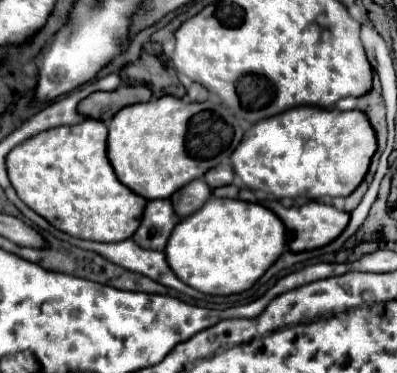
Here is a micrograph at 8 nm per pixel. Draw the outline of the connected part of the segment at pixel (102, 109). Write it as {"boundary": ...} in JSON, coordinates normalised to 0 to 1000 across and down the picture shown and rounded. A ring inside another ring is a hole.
{"boundary":[[[307,228],[277,249],[262,249],[262,244],[232,249],[196,282],[196,303],[212,314],[227,314],[227,319],[277,324],[307,287],[373,271],[378,260],[383,255],[368,228],[343,228],[343,233]]]}

